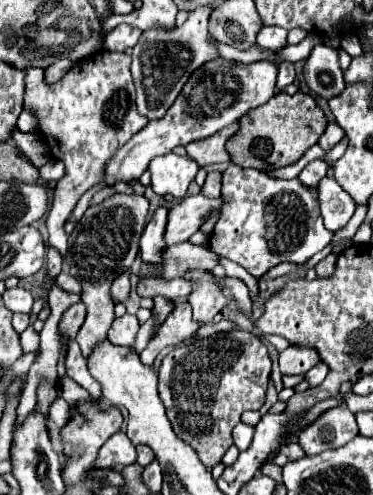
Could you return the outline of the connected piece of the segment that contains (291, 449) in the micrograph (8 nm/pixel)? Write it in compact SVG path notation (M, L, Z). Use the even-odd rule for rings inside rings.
M290 442L290 444L284 444L284 446L278 450L278 454L276 454L276 458L274 458L272 462L278 464L278 466L284 466L284 464L294 462L294 460L300 460L300 458L304 458L304 456L306 456L306 454L302 452L300 444L298 444L298 442Z

